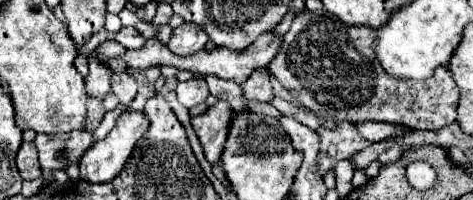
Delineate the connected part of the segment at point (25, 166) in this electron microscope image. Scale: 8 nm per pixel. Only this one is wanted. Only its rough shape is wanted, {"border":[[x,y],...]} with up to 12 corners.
{"border":[[32,143],[20,145],[16,165],[22,179],[42,173]]}

